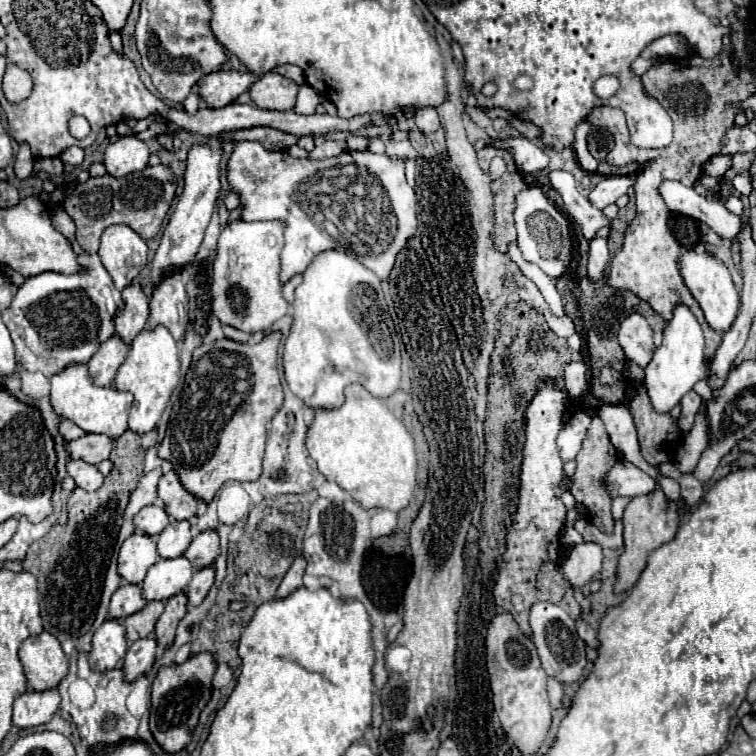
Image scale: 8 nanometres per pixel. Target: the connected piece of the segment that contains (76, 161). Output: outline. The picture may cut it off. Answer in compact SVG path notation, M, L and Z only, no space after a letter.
M71 146L71 148L65 148L63 152L61 152L61 160L65 162L65 164L71 164L71 166L79 166L81 162L83 162L83 150L79 148L79 146Z

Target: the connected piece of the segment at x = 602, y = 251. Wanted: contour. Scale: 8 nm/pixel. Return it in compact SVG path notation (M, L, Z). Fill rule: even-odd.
M593 238L589 244L589 264L587 264L587 278L589 282L601 282L607 276L609 264L609 250L605 238Z

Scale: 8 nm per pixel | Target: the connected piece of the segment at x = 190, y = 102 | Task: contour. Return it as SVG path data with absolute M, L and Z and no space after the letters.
M193 86L193 92L185 98L185 102L183 102L183 108L185 108L185 112L189 112L189 114L197 114L197 110L199 110L199 102L201 102L201 98L197 96L197 86Z

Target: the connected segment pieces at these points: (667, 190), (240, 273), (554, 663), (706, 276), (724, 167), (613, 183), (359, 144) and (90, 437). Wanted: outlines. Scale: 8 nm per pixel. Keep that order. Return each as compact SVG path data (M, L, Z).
M665 180L661 184L661 196L669 210L705 222L721 238L735 240L737 228L741 228L741 224L737 224L737 216L729 216L729 210L725 210L721 204L707 200L705 196L697 194L693 188L683 186L681 182Z
M241 218L229 222L221 234L217 244L217 256L213 262L213 276L211 276L211 296L213 296L213 316L221 320L221 324L229 324L243 332L255 334L261 330L269 330L275 320L289 312L289 304L281 294L279 282L279 254L283 250L283 232L285 222L269 220L269 222L245 222Z
M535 602L531 606L529 622L531 622L531 640L537 646L545 672L557 678L559 682L575 682L581 676L587 658L585 658L585 642L579 638L573 618L557 604Z
M685 250L681 256L681 276L691 290L693 298L699 302L707 324L715 332L725 332L731 328L737 312L739 312L739 294L735 292L735 284L731 274L723 262L719 262L713 254L697 254L693 250Z
M717 154L717 156L711 156L711 158L705 162L703 172L709 174L709 176L723 176L723 174L731 168L731 160L733 160L731 154Z
M607 176L589 192L591 206L603 210L605 206L613 204L619 196L627 194L629 188L635 184L635 176Z
M353 134L347 138L347 148L349 150L359 150L359 152L365 152L367 146L369 146L371 138L369 136L363 136L363 134Z
M87 434L67 444L67 452L71 454L73 460L83 458L89 460L89 464L99 464L107 460L113 448L115 448L115 440L105 434Z

